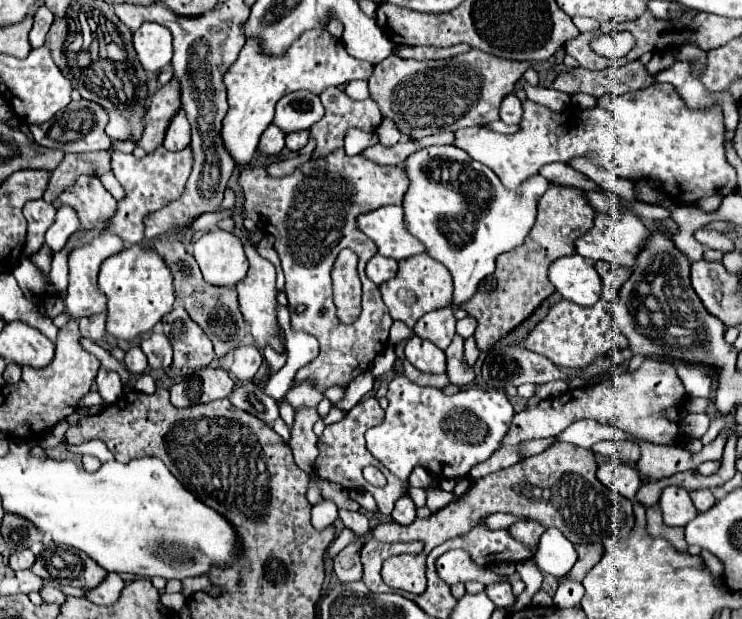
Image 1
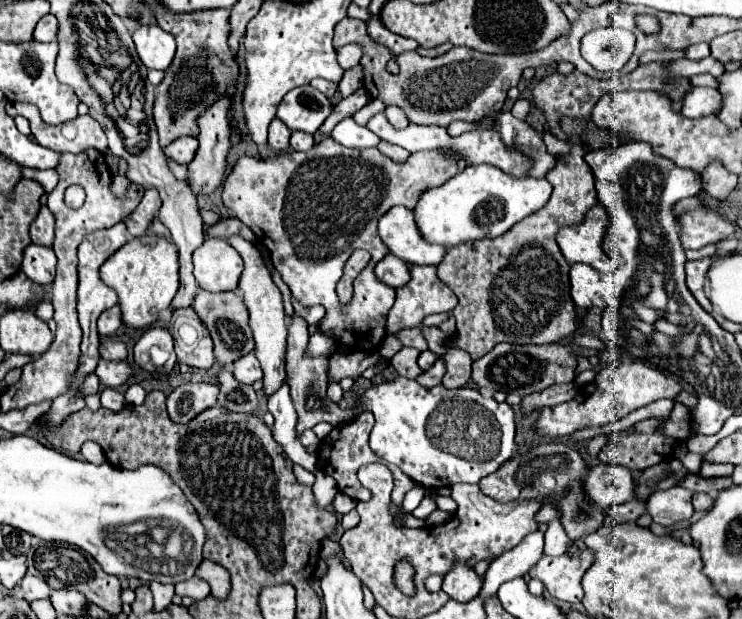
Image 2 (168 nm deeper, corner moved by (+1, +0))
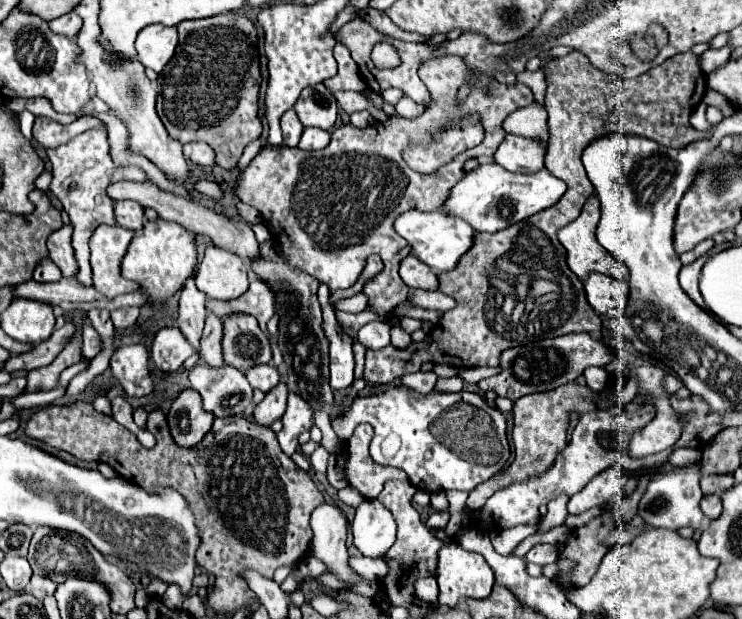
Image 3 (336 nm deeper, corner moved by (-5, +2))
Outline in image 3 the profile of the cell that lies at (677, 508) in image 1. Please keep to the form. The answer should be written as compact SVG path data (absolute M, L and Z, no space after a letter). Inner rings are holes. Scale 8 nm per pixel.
M688 464L684 468L676 468L670 472L660 472L654 474L646 486L644 496L640 498L638 504L638 516L650 524L650 526L660 526L668 530L678 530L682 526L690 528L700 528L704 514L700 510L700 500L702 500L702 490L700 490L700 466L698 464Z

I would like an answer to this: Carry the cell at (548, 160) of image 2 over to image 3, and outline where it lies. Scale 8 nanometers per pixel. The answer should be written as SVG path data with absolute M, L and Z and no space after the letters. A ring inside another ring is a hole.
M508 134L494 154L494 162L510 172L532 174L544 168L546 148L530 138Z

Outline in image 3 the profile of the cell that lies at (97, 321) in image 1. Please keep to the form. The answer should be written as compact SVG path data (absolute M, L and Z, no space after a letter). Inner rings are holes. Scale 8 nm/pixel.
M120 308L120 310L114 310L110 314L112 322L116 328L128 328L128 326L134 326L136 324L136 318L138 318L138 308Z

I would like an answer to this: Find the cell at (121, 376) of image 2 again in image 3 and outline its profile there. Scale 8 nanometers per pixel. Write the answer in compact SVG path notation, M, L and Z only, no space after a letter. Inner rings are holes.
M144 344L120 346L110 358L114 378L124 386L128 398L142 398L152 394L154 384L148 372L148 348Z

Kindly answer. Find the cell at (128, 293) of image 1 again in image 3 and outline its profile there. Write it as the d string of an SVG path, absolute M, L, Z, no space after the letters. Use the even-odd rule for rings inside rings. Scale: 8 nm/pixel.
M162 218L146 220L144 228L132 238L122 260L122 276L138 282L140 290L146 292L152 300L164 300L178 292L182 284L192 276L196 260L196 236L190 230L186 230L182 224L166 222Z

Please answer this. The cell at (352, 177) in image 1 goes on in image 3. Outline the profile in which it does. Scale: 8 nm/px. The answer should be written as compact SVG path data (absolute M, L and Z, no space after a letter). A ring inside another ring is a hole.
M440 56L422 62L418 75L432 92L432 104L420 116L404 118L392 114L388 120L374 122L366 128L344 124L334 130L332 142L316 152L304 152L300 148L264 148L252 158L238 182L238 198L260 212L264 224L272 230L272 236L288 256L288 262L328 284L330 290L354 286L366 266L366 258L378 254L384 262L384 270L364 288L364 294L370 298L370 310L386 316L392 314L394 306L406 300L410 292L398 276L398 266L408 256L410 244L396 234L392 226L394 220L412 208L422 212L438 210L452 186L462 180L464 162L468 158L494 156L506 136L502 128L504 118L534 102L532 90L526 84L500 84L486 74L472 72L458 56ZM464 84L470 88L470 94L458 104L458 90ZM474 112L480 114L486 130L486 138L480 146L458 154L432 174L420 174L406 166L402 148L406 148L410 140L426 140L448 122L450 116Z

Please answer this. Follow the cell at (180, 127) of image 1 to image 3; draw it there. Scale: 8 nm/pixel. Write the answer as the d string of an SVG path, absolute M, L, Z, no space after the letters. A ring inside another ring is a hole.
M190 142L184 146L184 156L188 160L192 160L194 164L200 164L200 166L214 166L216 164L216 158L214 158L214 150L204 144L204 142Z

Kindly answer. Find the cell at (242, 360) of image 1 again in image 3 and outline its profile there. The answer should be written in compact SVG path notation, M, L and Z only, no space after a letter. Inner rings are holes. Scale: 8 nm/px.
M262 364L262 366L250 368L246 372L246 378L248 378L248 382L250 382L250 386L254 390L262 390L264 394L268 394L282 380L278 370L274 366L270 366L270 364Z

